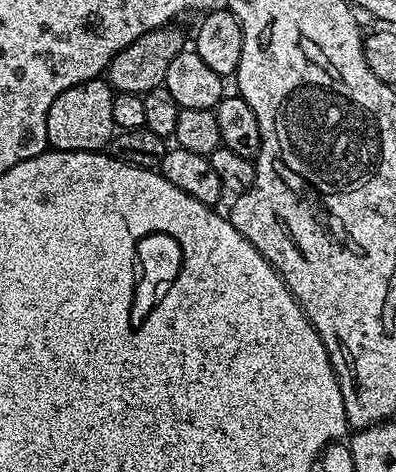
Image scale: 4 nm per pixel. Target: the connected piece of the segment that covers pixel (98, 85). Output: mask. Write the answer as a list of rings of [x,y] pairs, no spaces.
[[[101,77],[76,84],[56,100],[52,100],[52,108],[48,108],[46,121],[46,140],[55,150],[93,150],[102,152],[109,147],[110,139],[116,133],[112,120],[112,100],[115,91],[109,81]]]

